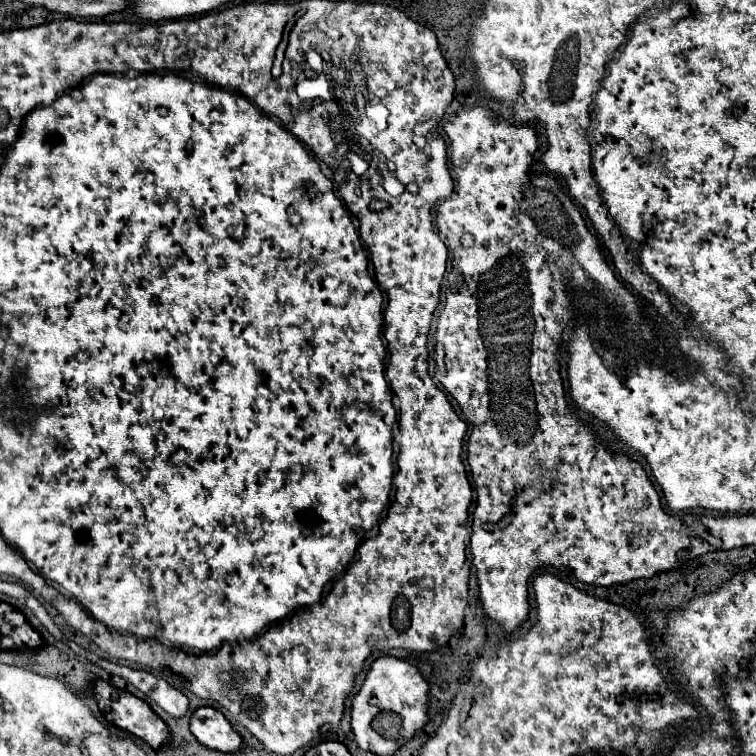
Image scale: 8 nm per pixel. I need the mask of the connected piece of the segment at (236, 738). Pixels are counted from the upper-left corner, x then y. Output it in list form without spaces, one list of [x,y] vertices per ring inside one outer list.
[[[202,706],[192,714],[190,732],[200,744],[220,752],[236,752],[242,748],[240,734],[230,726],[224,714],[212,706]]]

